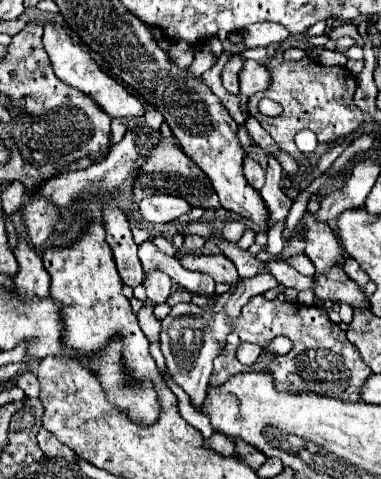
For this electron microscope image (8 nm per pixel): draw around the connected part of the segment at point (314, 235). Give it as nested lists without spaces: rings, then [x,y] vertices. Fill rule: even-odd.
[[[310,211],[304,213],[300,223],[304,229],[304,241],[306,241],[304,253],[314,263],[316,273],[324,273],[332,265],[344,263],[342,245],[328,223],[316,221],[316,217]]]

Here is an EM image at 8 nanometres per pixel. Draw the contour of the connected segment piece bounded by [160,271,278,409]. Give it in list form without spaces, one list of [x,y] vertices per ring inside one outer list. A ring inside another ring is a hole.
[[[262,271],[252,279],[244,279],[242,283],[234,285],[232,291],[214,295],[214,305],[208,307],[198,307],[194,303],[178,303],[172,307],[170,315],[162,321],[162,331],[160,331],[160,345],[162,353],[166,357],[168,371],[172,373],[172,379],[190,395],[192,405],[198,409],[206,397],[206,387],[210,381],[212,373],[212,361],[222,353],[226,345],[226,337],[232,331],[232,321],[240,317],[240,309],[256,295],[274,289],[278,283],[276,279],[268,273]]]

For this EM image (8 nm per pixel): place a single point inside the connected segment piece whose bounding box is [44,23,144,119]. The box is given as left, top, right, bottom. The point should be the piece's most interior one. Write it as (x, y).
(74, 66)

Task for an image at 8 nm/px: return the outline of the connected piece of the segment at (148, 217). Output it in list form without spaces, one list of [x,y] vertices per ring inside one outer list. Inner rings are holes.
[[[152,195],[142,199],[140,203],[140,213],[144,221],[150,223],[168,223],[184,213],[188,213],[192,207],[180,199],[180,197],[172,197],[172,195]]]

